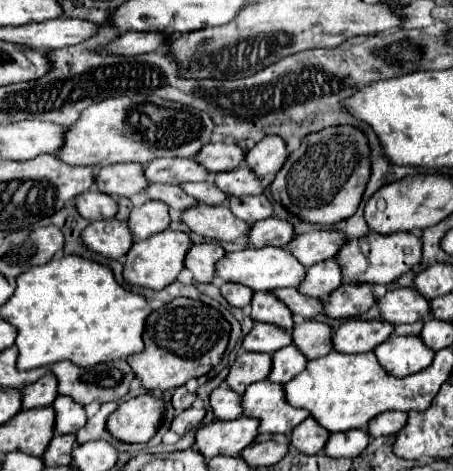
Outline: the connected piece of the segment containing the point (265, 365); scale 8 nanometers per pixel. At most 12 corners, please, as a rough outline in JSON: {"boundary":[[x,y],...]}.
{"boundary":[[242,351],[226,379],[236,391],[270,375],[272,355]]}

